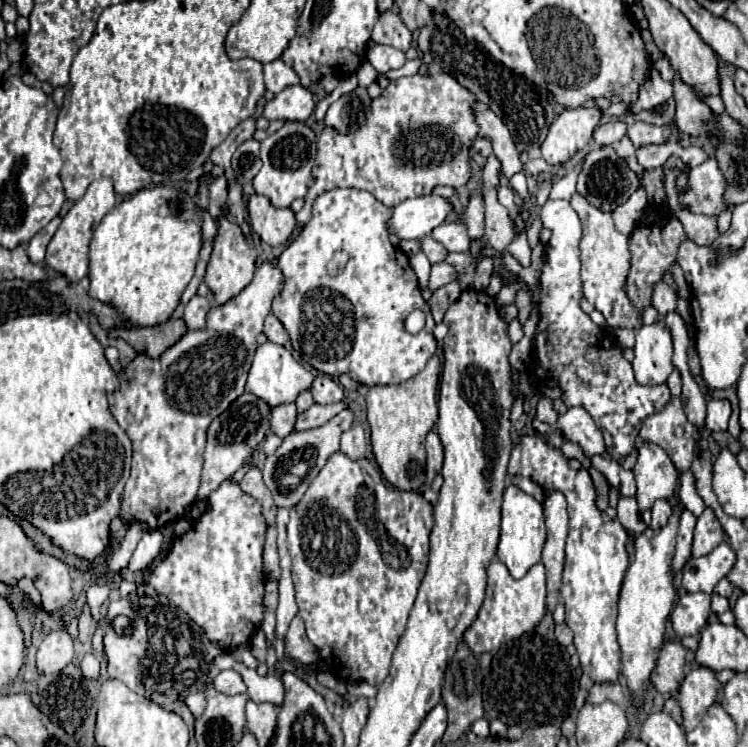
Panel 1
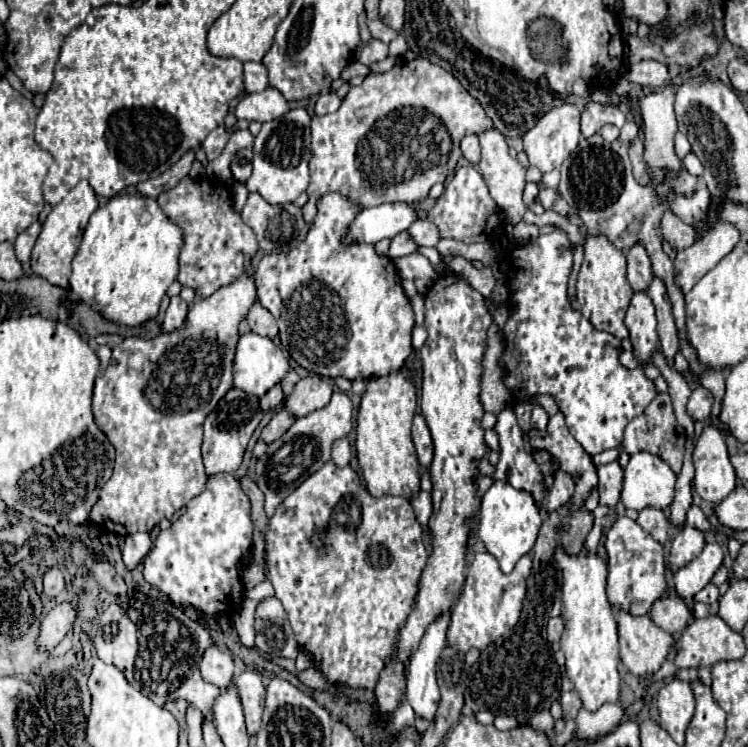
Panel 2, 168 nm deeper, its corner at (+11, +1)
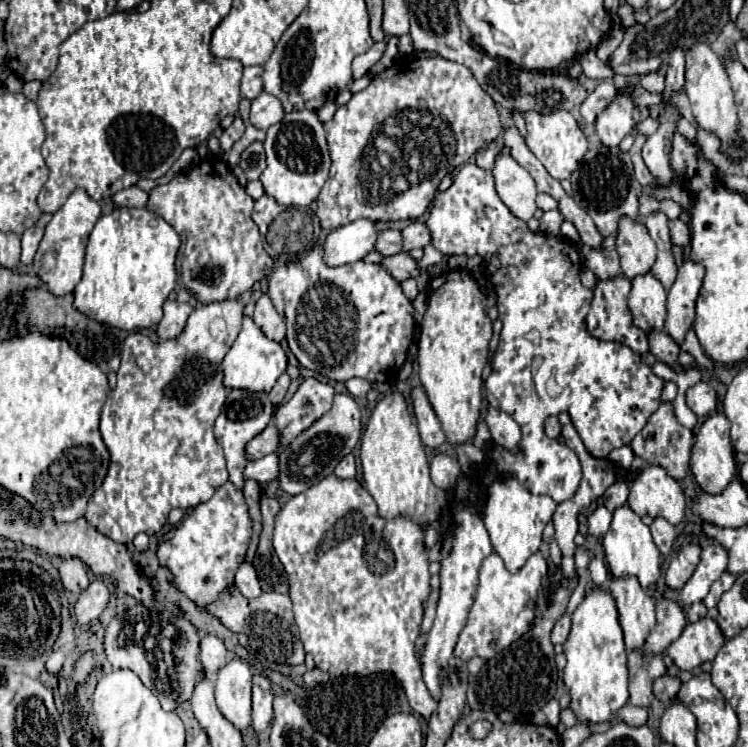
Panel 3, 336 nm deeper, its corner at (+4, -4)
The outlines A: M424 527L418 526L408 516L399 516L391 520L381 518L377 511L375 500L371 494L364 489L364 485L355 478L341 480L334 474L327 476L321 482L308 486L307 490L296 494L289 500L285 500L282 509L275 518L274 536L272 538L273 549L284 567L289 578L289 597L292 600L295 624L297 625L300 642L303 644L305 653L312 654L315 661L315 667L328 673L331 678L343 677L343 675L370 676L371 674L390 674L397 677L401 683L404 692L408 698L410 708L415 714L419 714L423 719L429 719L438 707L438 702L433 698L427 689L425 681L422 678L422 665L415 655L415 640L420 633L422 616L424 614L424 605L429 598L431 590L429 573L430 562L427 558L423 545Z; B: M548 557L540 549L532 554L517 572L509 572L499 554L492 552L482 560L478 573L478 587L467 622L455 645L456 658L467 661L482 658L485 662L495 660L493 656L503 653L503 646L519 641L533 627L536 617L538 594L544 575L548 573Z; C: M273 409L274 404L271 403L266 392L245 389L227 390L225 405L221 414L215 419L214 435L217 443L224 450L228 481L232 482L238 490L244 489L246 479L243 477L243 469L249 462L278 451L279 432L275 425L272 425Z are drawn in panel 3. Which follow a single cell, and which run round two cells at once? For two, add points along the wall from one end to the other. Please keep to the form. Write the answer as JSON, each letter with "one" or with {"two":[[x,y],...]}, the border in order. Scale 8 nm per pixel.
{"A":"one","B":"one","C":{"two":[[271,423],[244,446],[243,456],[247,463]]}}

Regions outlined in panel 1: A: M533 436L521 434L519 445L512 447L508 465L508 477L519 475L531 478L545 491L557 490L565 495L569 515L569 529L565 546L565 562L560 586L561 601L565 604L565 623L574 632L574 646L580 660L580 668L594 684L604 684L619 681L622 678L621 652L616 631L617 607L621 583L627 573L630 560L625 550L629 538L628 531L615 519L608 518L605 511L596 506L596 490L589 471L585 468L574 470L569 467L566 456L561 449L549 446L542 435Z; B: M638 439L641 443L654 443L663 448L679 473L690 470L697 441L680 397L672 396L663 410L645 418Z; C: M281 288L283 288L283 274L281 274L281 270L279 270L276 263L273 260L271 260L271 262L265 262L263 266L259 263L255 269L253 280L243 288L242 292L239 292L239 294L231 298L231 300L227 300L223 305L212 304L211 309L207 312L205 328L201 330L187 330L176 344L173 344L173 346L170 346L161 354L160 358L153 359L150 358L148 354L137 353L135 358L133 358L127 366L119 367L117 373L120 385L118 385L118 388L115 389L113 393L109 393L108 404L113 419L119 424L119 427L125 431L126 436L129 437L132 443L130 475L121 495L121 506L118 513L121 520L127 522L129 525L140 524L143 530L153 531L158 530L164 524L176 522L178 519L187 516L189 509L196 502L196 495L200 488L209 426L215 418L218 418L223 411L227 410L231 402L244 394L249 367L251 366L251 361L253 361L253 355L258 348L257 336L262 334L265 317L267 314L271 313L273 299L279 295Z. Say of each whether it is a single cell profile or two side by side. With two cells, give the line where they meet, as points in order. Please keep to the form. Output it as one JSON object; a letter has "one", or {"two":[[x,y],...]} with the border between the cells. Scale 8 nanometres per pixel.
{"A":"one","B":"one","C":"one"}

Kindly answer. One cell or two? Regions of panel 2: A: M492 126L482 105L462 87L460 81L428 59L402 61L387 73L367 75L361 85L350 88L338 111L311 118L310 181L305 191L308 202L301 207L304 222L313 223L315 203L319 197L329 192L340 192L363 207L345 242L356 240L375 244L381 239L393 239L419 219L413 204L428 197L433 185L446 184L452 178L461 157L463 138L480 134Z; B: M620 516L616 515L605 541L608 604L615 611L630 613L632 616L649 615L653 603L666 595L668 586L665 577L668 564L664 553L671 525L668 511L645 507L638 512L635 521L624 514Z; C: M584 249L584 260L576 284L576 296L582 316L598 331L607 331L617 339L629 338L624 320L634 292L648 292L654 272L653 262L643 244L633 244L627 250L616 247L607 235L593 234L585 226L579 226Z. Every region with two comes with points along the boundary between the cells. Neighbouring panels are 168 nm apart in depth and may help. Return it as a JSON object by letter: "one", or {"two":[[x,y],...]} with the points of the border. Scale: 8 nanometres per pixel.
{"A":{"two":[[412,204],[407,201],[395,201],[383,202],[363,208]]},"B":{"two":[[635,521],[634,523],[637,526],[646,530],[664,545]]},"C":{"two":[[625,250],[625,278],[633,292]]}}

